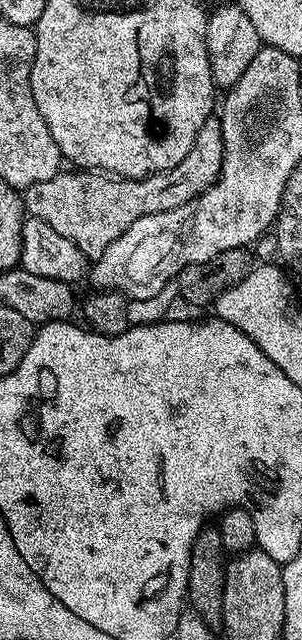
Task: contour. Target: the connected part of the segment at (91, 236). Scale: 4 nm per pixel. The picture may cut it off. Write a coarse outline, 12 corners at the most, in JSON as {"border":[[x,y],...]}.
{"border":[[219,120],[149,177],[61,171],[25,210],[95,259],[220,177]]}

